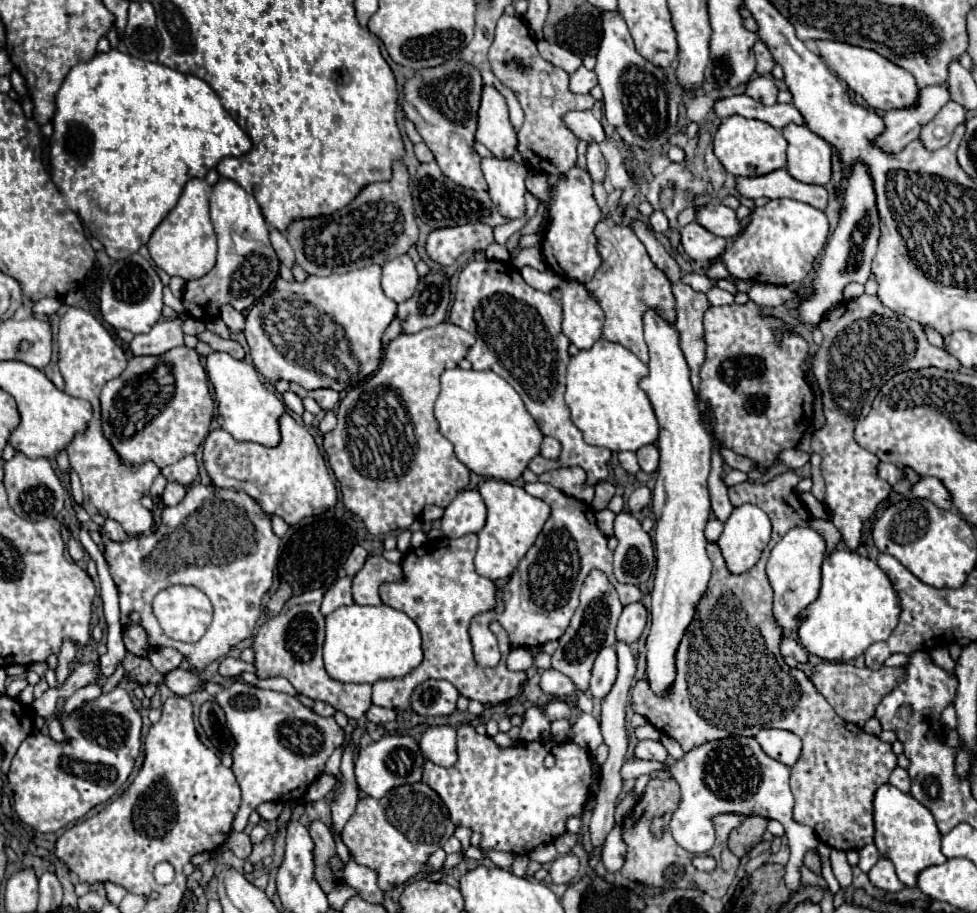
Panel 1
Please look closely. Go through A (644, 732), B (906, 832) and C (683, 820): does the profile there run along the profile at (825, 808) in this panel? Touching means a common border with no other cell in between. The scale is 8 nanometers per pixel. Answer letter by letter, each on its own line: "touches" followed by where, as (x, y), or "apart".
A: touches (655, 727)
B: touches (872, 811)
C: touches (793, 807)

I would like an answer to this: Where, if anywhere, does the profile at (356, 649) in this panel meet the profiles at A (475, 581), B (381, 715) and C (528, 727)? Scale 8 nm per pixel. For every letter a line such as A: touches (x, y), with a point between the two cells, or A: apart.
A: touches (420, 643)
B: apart
C: apart

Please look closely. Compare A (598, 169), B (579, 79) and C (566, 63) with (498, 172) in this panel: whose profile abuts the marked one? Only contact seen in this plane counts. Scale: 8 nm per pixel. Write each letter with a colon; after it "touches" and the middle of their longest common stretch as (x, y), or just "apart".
A: apart
B: apart
C: apart

